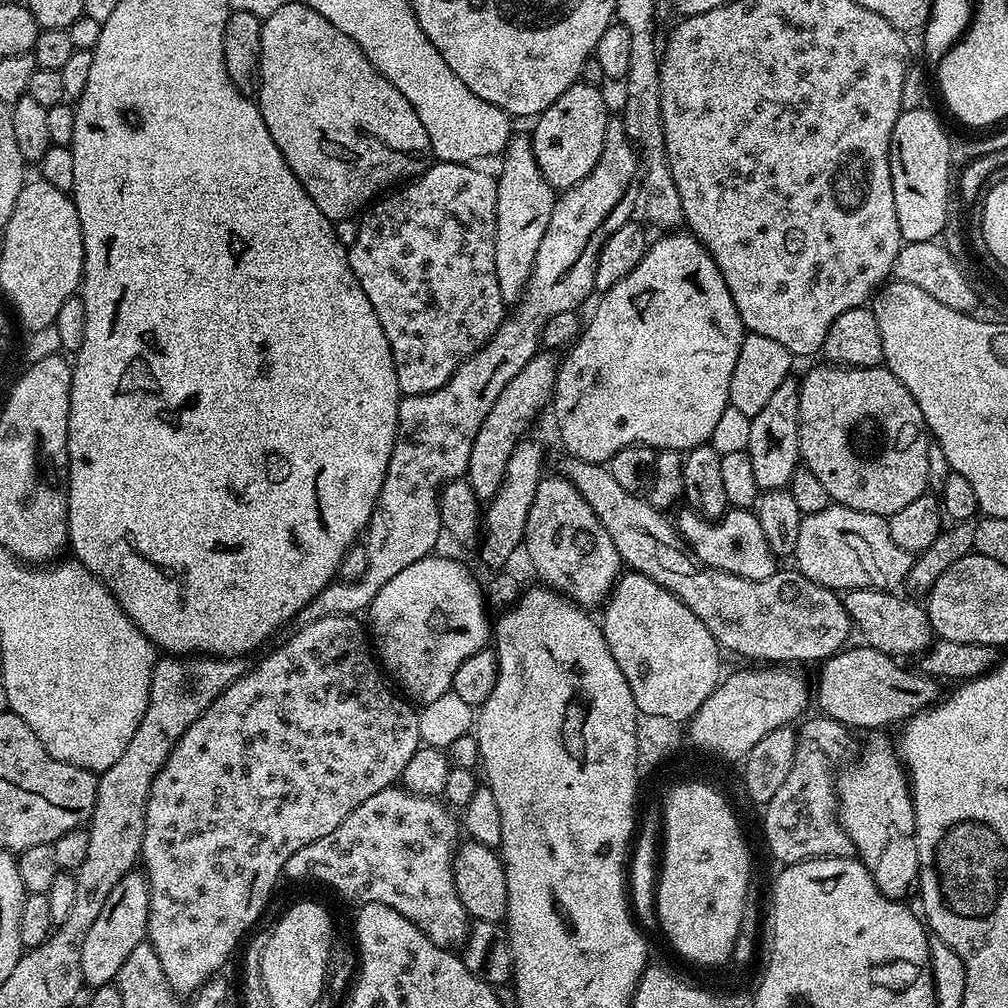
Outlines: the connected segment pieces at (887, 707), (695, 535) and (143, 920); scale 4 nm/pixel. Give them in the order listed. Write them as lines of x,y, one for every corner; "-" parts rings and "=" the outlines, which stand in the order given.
845,647
823,661
819,665
820,677
816,684
814,680
815,703
816,700
820,703
819,711
831,720
837,720
849,730
884,730
887,724
899,725
941,699
941,685
933,677
925,676
919,670
907,672
899,659
887,656
882,650
852,647
=
729,507
723,516
711,521
694,511
684,510
680,517
675,517
674,523
680,537
701,564
747,580
770,578
778,570
778,558
770,550
770,542
766,542
762,522
758,522
755,511
=
133,870
127,872
110,890
110,898
106,898
106,906
98,913
94,926
90,926
90,934
86,934
86,942
82,942
80,953
82,962
82,978
89,989
101,988
104,984
115,981
118,970
122,970
122,962
130,955
134,946
145,943
148,935
148,911
150,910
150,890
148,878
143,871

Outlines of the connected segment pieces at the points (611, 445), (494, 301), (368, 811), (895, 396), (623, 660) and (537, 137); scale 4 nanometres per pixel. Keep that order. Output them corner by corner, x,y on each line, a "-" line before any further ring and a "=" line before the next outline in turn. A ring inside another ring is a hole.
672,230
661,240
653,239
649,243
642,262
622,282
618,282
610,291
599,297
600,305
592,316
592,321
583,325
578,339
567,349
565,360
559,361
556,370
556,391
552,394
551,411
556,411
556,424
560,427
560,440
568,444
567,451
578,460
591,464
604,464
611,460
618,450
633,446
643,446
653,450
675,450
677,453
687,453
690,448
709,443
714,434
714,426
718,418
722,418
722,410
730,407
728,391
730,378
734,374
734,362
738,362
738,350
742,350
742,342
746,329
738,310
734,306
734,298
724,281
724,275
718,270
711,254
695,236
684,230
=
433,163
422,175
389,191
363,213
365,216
364,220
359,221
358,239
354,241
354,246
348,249
350,270
354,270
354,278
358,278
370,306
374,306
374,314
378,314
378,322
382,322
382,330
386,334
386,342
394,358
394,370
398,374
401,397
430,394
438,390
456,373
463,360
469,360
475,352
480,351
485,342
492,339
492,335
500,329
500,323
506,318
506,305
498,290
498,274
494,270
494,242
498,214
497,177
493,173
491,176
490,173
483,172
480,168
483,167
472,164
=
402,786
378,790
378,794
366,798
366,802
358,806
358,810
350,810
350,814
346,814
346,818
342,818
342,822
338,822
338,826
330,830
330,834
290,854
283,875
292,880
317,880
328,888
336,888
338,895
353,900
353,905
356,906
370,902
390,906
390,910
398,910
398,914
421,928
430,942
440,948
455,949
467,941
470,917
464,911
458,898
458,890
454,886
452,862
462,832
458,827
457,817
455,820
451,814
453,815
439,799
415,796
=
820,362
817,368
799,377
798,383
800,458
803,467
809,468
814,478
826,486
829,501
887,518
929,491
930,433
918,402
914,402
914,394
898,382
888,367
849,368
=
631,570
625,571
617,580
611,596
603,605
603,612
604,637
610,646
610,654
614,654
614,662
618,662
622,674
626,674
626,682
630,682
630,694
634,694
637,713
658,715
669,722
691,721
702,702
710,698
722,679
722,649
702,618
698,618
694,610
690,610
674,594
670,594
670,590
658,586
658,582
654,582
646,574
=
572,84
545,112
535,117
536,129
530,132
534,158
542,178
557,190
573,188
594,170
606,142
606,126
610,119
604,96
595,84

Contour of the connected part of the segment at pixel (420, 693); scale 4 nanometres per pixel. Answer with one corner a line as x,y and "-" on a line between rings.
433,554
422,558
418,562
414,562
414,566
406,566
406,570
402,570
402,574
394,574
394,578
390,578
390,582
386,582
386,586
382,586
382,590
378,590
378,594
374,594
372,603
369,604
366,609
366,616
372,619
372,628
370,624
370,640
374,645
375,655
382,665
383,671
390,677
391,683
395,685
409,701
415,702
420,706
434,702
434,698
442,698
442,694
451,692
452,683
454,682
454,670
458,670
458,666
462,666
462,662
466,662
466,658
470,658
472,654
478,654
478,650
486,647
490,640
490,620
488,624
489,609
486,607
485,589
481,587
481,585
479,588
479,586
472,581
472,576
468,573
466,565
459,564
458,561
451,560
448,556
440,555
441,554

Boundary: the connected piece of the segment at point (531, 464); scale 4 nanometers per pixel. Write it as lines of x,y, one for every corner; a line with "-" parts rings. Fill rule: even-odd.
525,438
514,446
514,454
510,454
510,462
506,466
506,474
498,494
487,501
486,511
482,516
482,539
480,544
480,560
491,570
500,570
524,542
524,531
530,514
530,506
534,502
534,494
538,490
538,482
545,475
544,448
536,440

